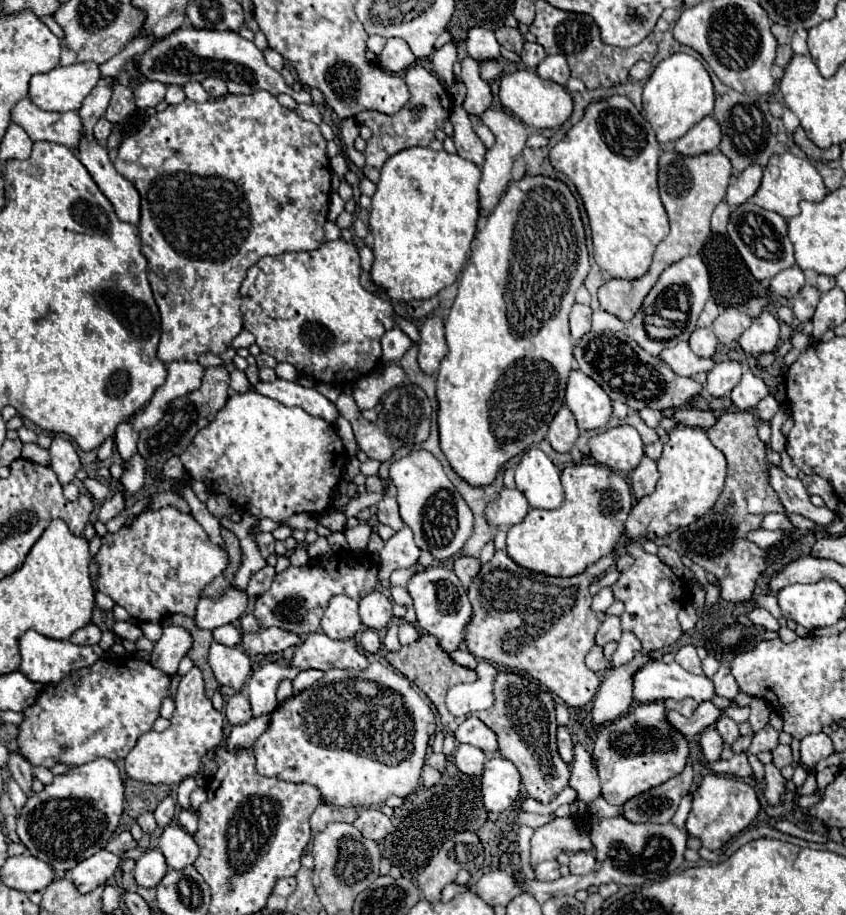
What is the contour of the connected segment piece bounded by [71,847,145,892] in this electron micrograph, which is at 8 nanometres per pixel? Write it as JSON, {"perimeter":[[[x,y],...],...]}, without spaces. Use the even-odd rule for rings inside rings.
{"perimeter":[[[140,847],[130,850],[122,856],[111,854],[111,852],[107,852],[107,850],[101,850],[101,852],[97,852],[97,854],[93,854],[91,858],[81,860],[81,862],[71,870],[73,884],[77,886],[79,892],[91,892],[91,890],[95,890],[95,888],[101,886],[101,884],[107,884],[107,880],[113,878],[115,870],[119,868],[119,864],[121,864],[123,860],[129,858],[138,860],[143,853],[145,853],[145,850]]]}

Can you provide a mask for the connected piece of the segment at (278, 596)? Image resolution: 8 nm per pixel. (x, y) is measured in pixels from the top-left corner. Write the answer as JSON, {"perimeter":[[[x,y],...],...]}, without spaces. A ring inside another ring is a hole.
{"perimeter":[[[353,552],[331,554],[329,558],[315,558],[309,564],[299,566],[299,568],[289,566],[285,572],[277,574],[271,588],[257,598],[253,616],[257,618],[261,628],[277,626],[305,640],[305,636],[321,628],[321,618],[333,596],[345,594],[359,602],[363,596],[371,594],[377,588],[379,584],[377,574],[379,570],[373,560],[367,560],[367,558],[363,560],[361,556],[355,556]]]}

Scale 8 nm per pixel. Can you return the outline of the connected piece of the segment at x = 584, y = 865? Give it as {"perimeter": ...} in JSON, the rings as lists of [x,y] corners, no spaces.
{"perimeter":[[[581,850],[581,852],[573,852],[571,854],[571,874],[589,874],[595,866],[595,856],[591,850]]]}

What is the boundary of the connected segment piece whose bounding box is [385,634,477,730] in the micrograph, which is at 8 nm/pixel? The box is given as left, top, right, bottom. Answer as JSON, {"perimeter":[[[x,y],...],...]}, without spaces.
{"perimeter":[[[423,634],[421,640],[417,640],[415,644],[411,646],[403,646],[399,652],[387,652],[385,654],[385,660],[395,668],[399,670],[405,678],[409,678],[415,686],[419,686],[427,698],[433,702],[433,706],[437,708],[439,712],[439,718],[441,718],[441,724],[447,726],[449,730],[455,730],[459,724],[455,724],[455,716],[449,714],[447,706],[445,706],[445,694],[447,690],[453,686],[453,684],[459,684],[459,682],[475,682],[477,680],[477,674],[475,670],[469,670],[469,668],[463,668],[459,664],[455,664],[449,654],[441,648],[441,644],[437,642],[437,638],[433,638],[431,634]]]}

